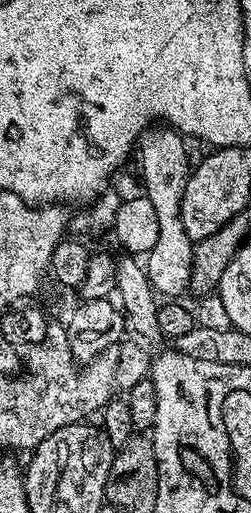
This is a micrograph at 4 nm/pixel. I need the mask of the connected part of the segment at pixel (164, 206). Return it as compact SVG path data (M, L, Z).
M156 124L145 130L138 143L144 195L152 203L159 223L157 241L145 255L144 267L151 287L166 298L181 297L180 294L189 289L191 262L194 260L194 242L188 238L180 219L180 204L192 171L192 160L190 164L185 143L185 137L166 124Z

